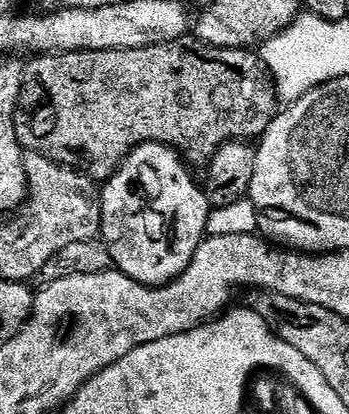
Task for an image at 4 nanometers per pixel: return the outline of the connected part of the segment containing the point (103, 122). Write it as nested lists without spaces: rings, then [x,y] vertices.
[[[181,39],[137,49],[33,56],[24,71],[16,130],[25,150],[41,153],[46,159],[103,183],[116,174],[134,149],[147,141],[171,145],[189,166],[207,166],[226,142],[251,142],[263,137],[277,112],[276,84],[272,82],[272,73],[264,65],[259,52],[219,49],[205,45],[199,39]]]

